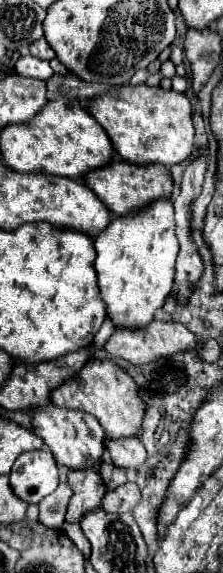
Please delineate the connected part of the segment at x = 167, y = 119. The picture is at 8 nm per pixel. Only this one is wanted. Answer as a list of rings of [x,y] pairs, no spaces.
[[[146,84],[122,86],[118,92],[106,92],[88,102],[88,110],[96,122],[108,134],[114,152],[132,164],[152,164],[160,162],[164,166],[174,166],[178,162],[190,160],[198,150],[194,140],[192,108],[184,94],[174,90],[152,88]]]

